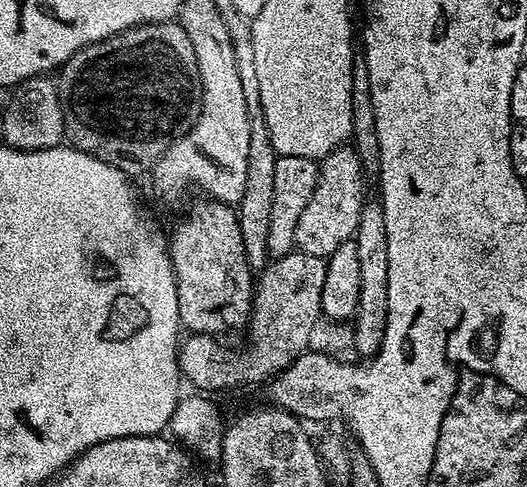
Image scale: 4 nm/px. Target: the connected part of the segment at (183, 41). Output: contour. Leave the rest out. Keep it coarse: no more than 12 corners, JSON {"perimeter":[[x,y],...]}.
{"perimeter":[[178,22],[140,24],[59,69],[64,139],[155,169],[200,113]]}

